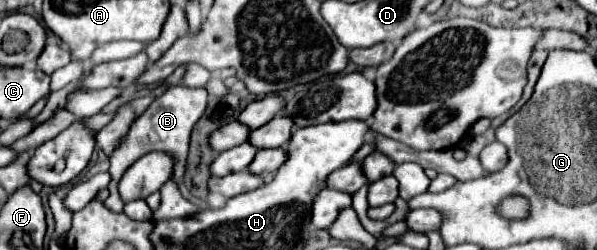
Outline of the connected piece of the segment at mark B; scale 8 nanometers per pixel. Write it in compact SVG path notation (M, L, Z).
M175 85L175 87L169 87L161 97L157 97L153 101L153 105L133 123L133 129L130 129L129 133L121 140L121 147L115 149L109 157L111 183L109 183L108 189L110 196L104 201L105 206L115 213L123 211L124 203L117 188L119 177L139 157L143 157L145 153L149 153L153 149L165 149L165 151L171 151L173 157L179 157L179 161L175 162L173 169L173 179L179 183L185 175L185 159L187 159L187 153L189 153L191 131L197 125L197 121L203 117L205 109L207 109L207 91L205 89L191 89L191 87L185 87L185 85Z

